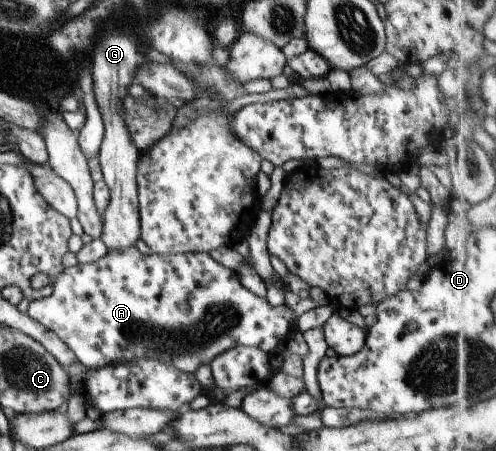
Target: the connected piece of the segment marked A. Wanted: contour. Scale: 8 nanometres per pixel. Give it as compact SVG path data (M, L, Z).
M134 246L127 250L108 251L105 257L95 261L95 263L78 263L74 267L64 269L61 277L55 277L53 281L54 291L50 297L34 300L29 305L28 315L43 325L46 329L53 331L60 339L73 351L75 358L81 362L88 370L101 368L115 362L133 361L140 358L158 358L162 363L173 365L177 370L193 375L202 364L210 362L226 350L234 346L248 346L264 350L268 355L281 353L279 347L292 335L298 332L296 320L298 316L286 305L274 307L268 303L266 297L257 297L241 285L235 271L217 264L207 252L176 254L173 256L161 256L155 253L143 255Z

